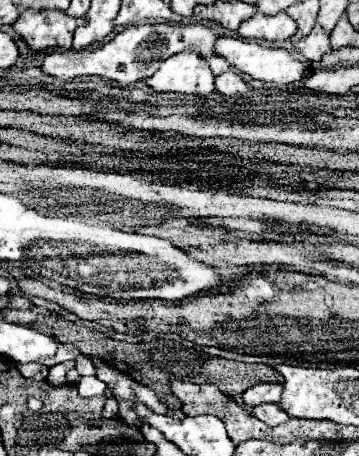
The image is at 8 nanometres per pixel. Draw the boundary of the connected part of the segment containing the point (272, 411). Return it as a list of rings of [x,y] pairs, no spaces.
[[[260,403],[260,405],[256,405],[256,407],[252,409],[252,413],[254,413],[260,421],[264,421],[266,425],[270,425],[270,427],[272,427],[272,425],[286,423],[286,421],[290,419],[290,415],[288,415],[286,411],[282,411],[278,403]]]

